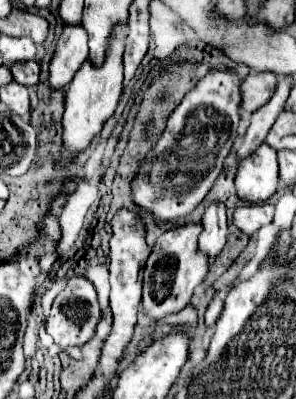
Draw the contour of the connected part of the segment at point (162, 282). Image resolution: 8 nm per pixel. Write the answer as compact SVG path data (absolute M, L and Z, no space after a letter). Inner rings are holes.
M190 222L184 228L170 228L158 236L144 268L144 288L142 288L144 312L154 320L160 320L166 314L182 310L188 304L194 288L204 280L210 262L208 258L204 258L204 254L200 254L198 236L202 230L204 228L200 222Z

